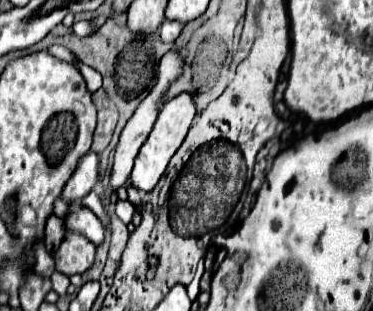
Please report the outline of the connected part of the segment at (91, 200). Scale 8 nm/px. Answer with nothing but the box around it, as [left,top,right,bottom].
[80,191,110,227]

